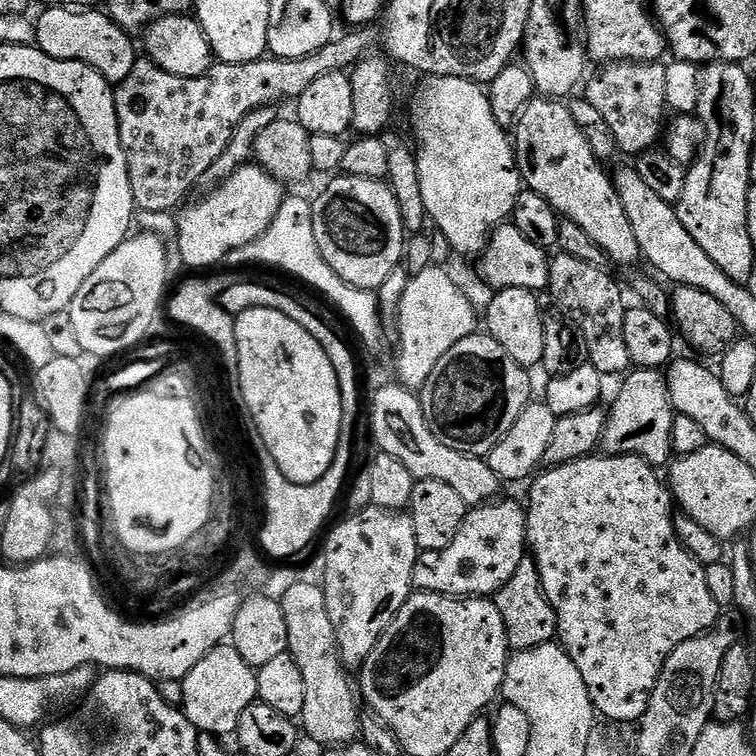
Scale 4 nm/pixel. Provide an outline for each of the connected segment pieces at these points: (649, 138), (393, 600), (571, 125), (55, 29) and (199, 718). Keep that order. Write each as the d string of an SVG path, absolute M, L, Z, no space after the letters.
M613 60L605 63L601 72L596 72L587 77L586 99L590 106L597 108L602 118L610 125L610 131L614 133L614 142L621 153L624 152L629 158L635 158L642 152L653 151L661 143L662 133L666 128L664 112L669 111L666 102L666 67L663 63L635 64L633 60Z
M375 506L367 507L361 512L354 513L353 516L346 517L341 524L333 523L332 533L324 544L322 587L326 598L326 610L330 614L330 622L334 622L340 660L348 670L359 670L364 667L366 658L370 658L378 638L387 630L390 622L394 622L398 610L402 610L402 606L414 591L412 579L418 549L411 516L404 510L387 512Z
M533 98L525 106L524 112L516 117L514 147L516 167L527 191L542 194L542 198L546 198L546 202L554 206L556 213L582 226L582 230L590 234L592 241L603 250L609 261L632 264L636 259L641 259L638 238L634 238L634 226L630 226L630 218L618 198L613 177L604 173L605 165L596 157L594 150L590 150L590 142L586 142L582 130L578 130L572 109L567 103L556 98Z
M71 6L65 8L48 8L40 17L35 17L36 25L36 42L35 47L41 48L50 58L58 58L59 60L77 60L86 66L90 66L94 70L98 70L98 74L102 74L108 83L115 86L124 81L126 74L130 74L130 70L134 70L134 62L138 59L138 48L132 45L132 40L127 31L119 28L112 17L103 11L97 10L77 10Z
M225 642L210 650L210 654L206 654L206 658L202 658L202 662L198 662L198 666L194 666L194 670L190 670L190 674L186 674L183 680L182 710L197 732L217 738L231 737L246 706L257 703L256 673L257 669L250 667L246 658L242 658L242 654L238 654L231 643Z

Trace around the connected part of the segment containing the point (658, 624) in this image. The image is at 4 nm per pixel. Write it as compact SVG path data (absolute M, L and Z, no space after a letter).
M593 454L578 458L574 462L566 462L557 468L548 468L541 471L531 481L531 484L533 483L532 489L528 492L528 500L526 499L528 514L527 547L530 549L530 555L536 561L540 571L546 598L550 602L550 606L554 606L556 611L556 630L559 643L568 651L568 657L574 662L574 666L578 666L578 674L582 674L582 682L586 682L586 690L590 694L590 702L593 708L603 719L604 716L608 719L605 721L615 722L617 725L628 724L631 720L632 723L639 722L644 717L654 686L662 674L662 666L666 662L666 658L670 658L670 654L682 642L710 631L722 616L722 610L718 606L718 602L714 602L714 597L710 594L710 586L706 586L705 565L697 562L684 549L678 538L672 493L669 485L665 483L660 475L661 473L652 465L646 463L641 456Z

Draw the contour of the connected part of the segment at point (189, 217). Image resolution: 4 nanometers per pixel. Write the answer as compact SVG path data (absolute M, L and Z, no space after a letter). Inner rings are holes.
M255 162L244 164L226 182L222 182L212 192L204 192L201 200L193 199L179 209L176 220L176 248L180 251L180 260L188 268L212 268L216 263L227 261L234 250L254 242L274 222L282 202L286 198L285 185L274 179L264 168Z

